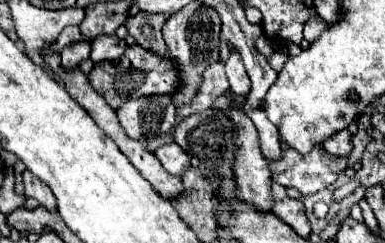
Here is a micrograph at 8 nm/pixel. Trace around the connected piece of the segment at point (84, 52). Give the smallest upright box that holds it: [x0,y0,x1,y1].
[61,42,91,70]

